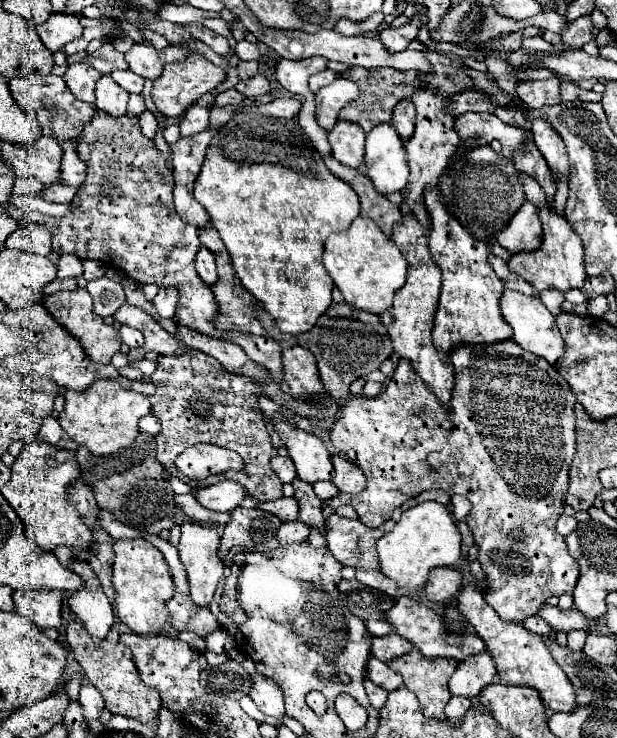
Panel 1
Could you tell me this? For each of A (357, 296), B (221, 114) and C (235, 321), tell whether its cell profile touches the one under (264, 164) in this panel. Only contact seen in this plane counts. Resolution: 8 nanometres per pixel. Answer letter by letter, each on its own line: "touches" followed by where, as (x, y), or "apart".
A: touches (322, 249)
B: touches (227, 122)
C: touches (232, 263)

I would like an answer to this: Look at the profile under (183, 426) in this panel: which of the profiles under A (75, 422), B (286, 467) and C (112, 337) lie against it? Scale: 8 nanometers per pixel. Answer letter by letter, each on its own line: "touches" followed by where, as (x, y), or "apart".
A: touches (150, 404)
B: touches (274, 471)
C: apart

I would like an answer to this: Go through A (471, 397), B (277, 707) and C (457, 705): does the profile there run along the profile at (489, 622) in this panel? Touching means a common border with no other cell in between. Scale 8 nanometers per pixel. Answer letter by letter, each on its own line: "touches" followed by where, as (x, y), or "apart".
A: touches (496, 611)
B: apart
C: apart

